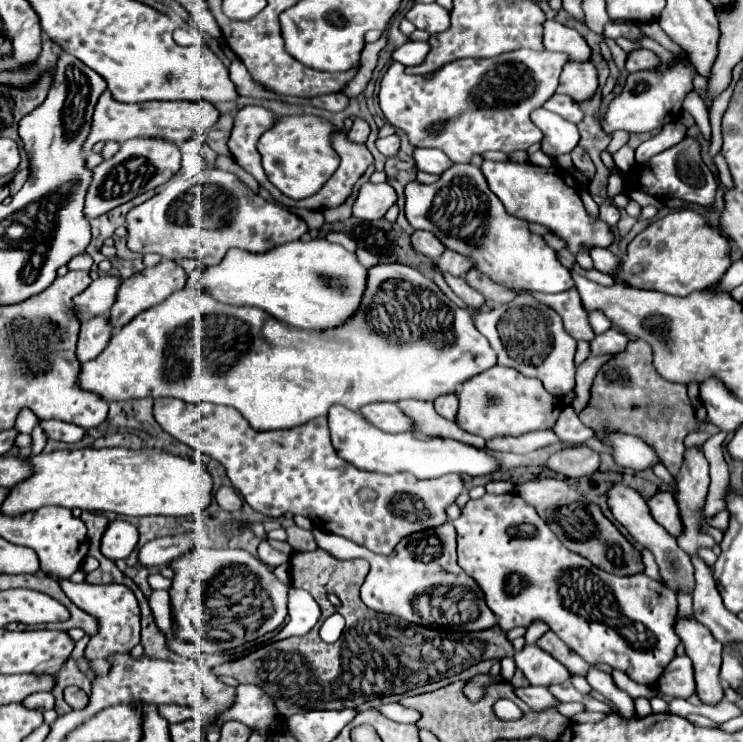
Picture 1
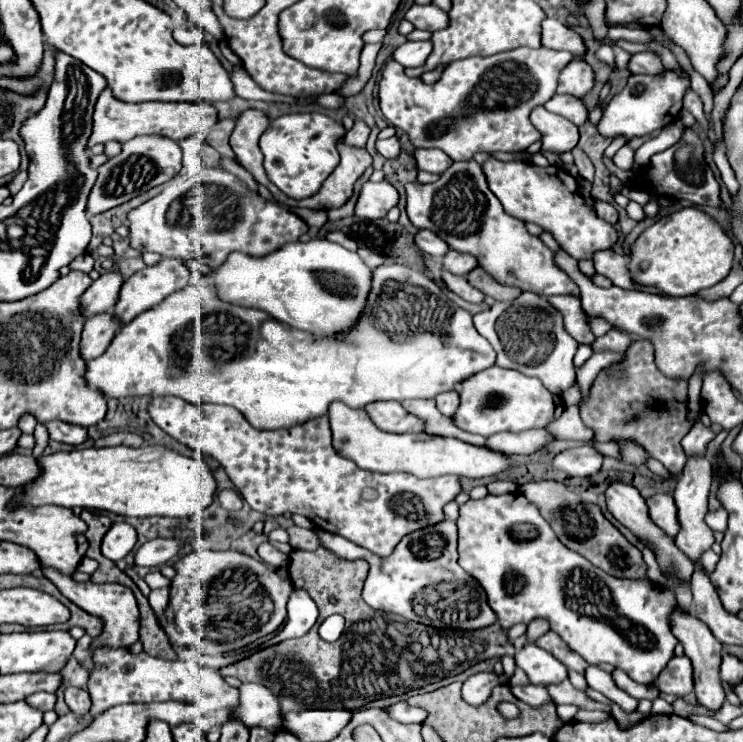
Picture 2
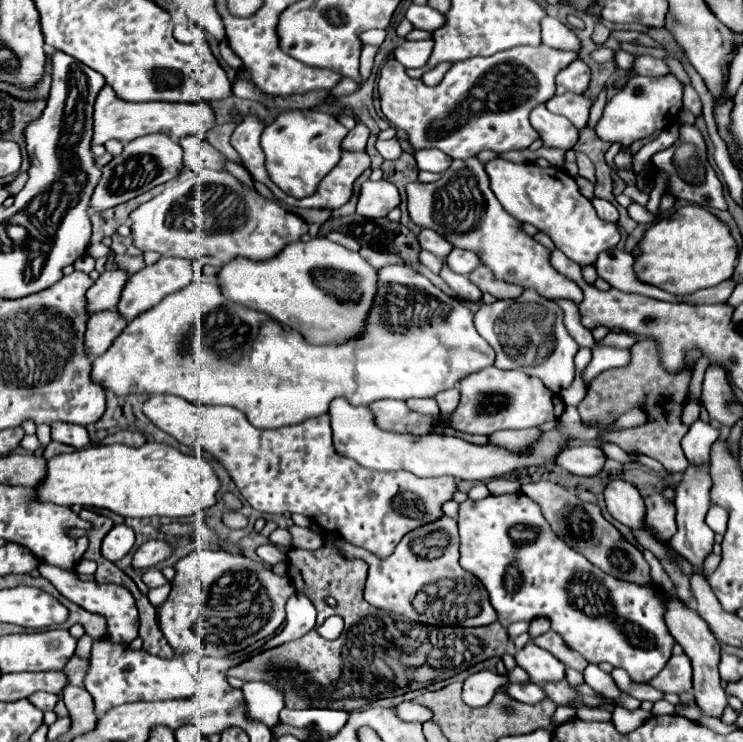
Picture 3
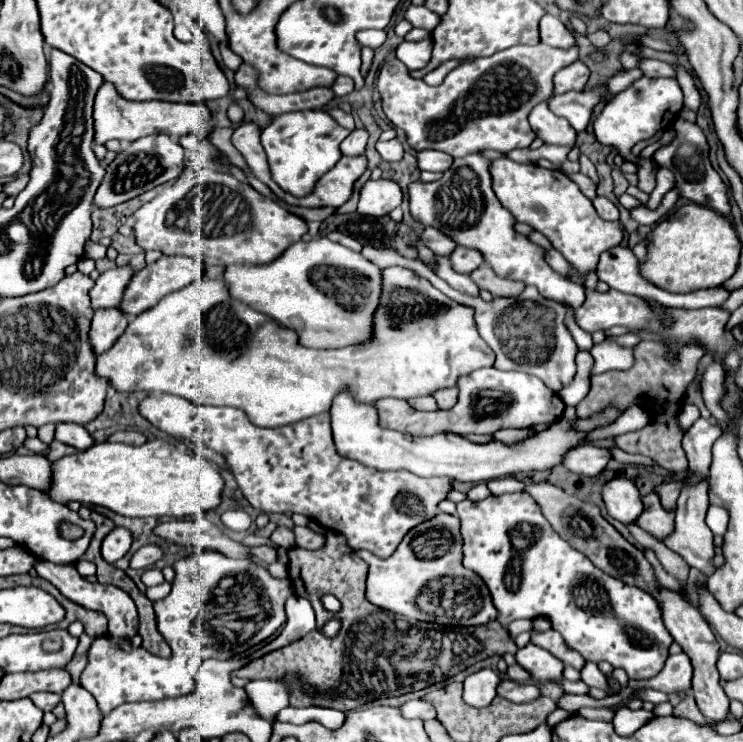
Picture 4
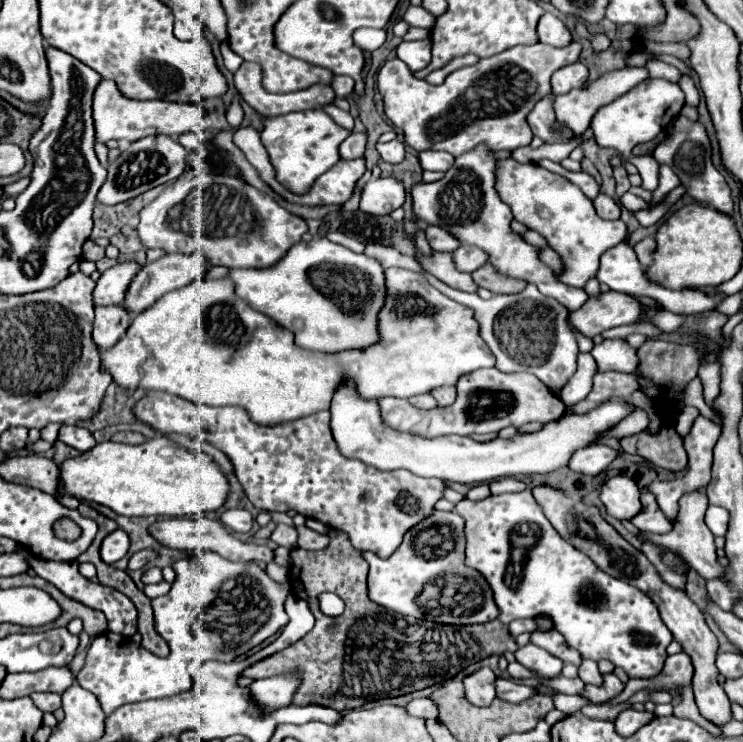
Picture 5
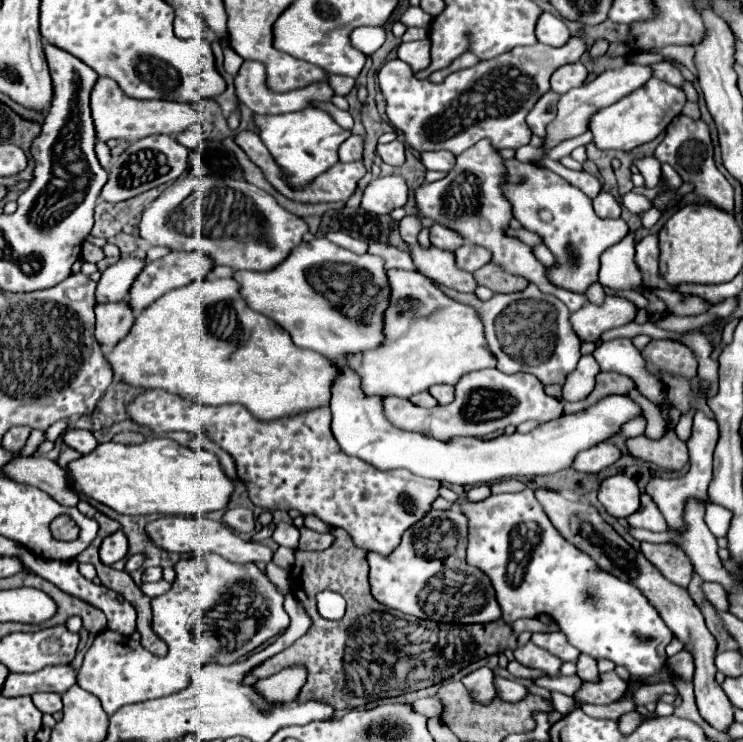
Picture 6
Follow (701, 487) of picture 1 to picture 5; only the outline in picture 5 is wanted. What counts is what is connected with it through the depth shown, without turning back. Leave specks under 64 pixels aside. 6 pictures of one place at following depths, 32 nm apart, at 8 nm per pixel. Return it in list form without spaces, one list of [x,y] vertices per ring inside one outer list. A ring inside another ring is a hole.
[[[700,488],[696,492],[686,492],[682,498],[680,498],[680,512],[676,516],[676,526],[672,528],[672,532],[664,534],[664,536],[652,536],[652,534],[646,534],[650,540],[654,540],[656,544],[662,544],[674,552],[678,552],[686,564],[694,570],[698,570],[706,580],[708,578],[714,578],[714,576],[720,576],[722,574],[722,566],[718,566],[716,562],[716,545],[715,537],[708,526],[704,524],[704,512],[708,508],[708,496],[706,496],[706,488]]]

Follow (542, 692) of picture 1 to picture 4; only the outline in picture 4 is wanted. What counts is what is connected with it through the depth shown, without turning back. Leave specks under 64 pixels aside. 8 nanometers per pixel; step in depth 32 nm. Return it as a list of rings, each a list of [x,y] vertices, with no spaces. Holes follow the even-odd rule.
[[[504,680],[498,686],[498,694],[512,700],[512,702],[532,702],[542,696],[536,684],[518,684],[512,680]]]

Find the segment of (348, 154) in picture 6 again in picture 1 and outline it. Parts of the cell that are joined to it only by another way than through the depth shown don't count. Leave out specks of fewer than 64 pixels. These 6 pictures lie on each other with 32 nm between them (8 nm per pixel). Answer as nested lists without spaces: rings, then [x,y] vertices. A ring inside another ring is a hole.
[[[354,118],[354,126],[348,130],[348,138],[352,140],[352,142],[366,142],[366,138],[368,138],[368,134],[370,134],[370,126],[368,126],[368,122],[366,120],[362,120],[362,118]]]

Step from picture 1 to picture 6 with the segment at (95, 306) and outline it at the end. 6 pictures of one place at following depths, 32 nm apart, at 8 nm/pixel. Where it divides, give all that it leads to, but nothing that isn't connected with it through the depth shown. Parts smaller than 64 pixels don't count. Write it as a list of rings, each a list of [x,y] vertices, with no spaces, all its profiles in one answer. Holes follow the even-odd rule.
[[[124,258],[124,260],[118,260],[114,266],[110,266],[108,270],[104,270],[96,286],[96,302],[98,304],[124,302],[128,298],[128,290],[134,278],[142,272],[144,266],[146,266],[144,260]]]

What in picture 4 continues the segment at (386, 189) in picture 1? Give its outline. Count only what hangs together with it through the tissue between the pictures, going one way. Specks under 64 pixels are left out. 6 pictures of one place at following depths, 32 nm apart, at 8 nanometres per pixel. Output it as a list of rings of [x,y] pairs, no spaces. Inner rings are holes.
[[[368,180],[362,186],[358,212],[364,216],[386,216],[402,204],[402,190],[392,180]]]

